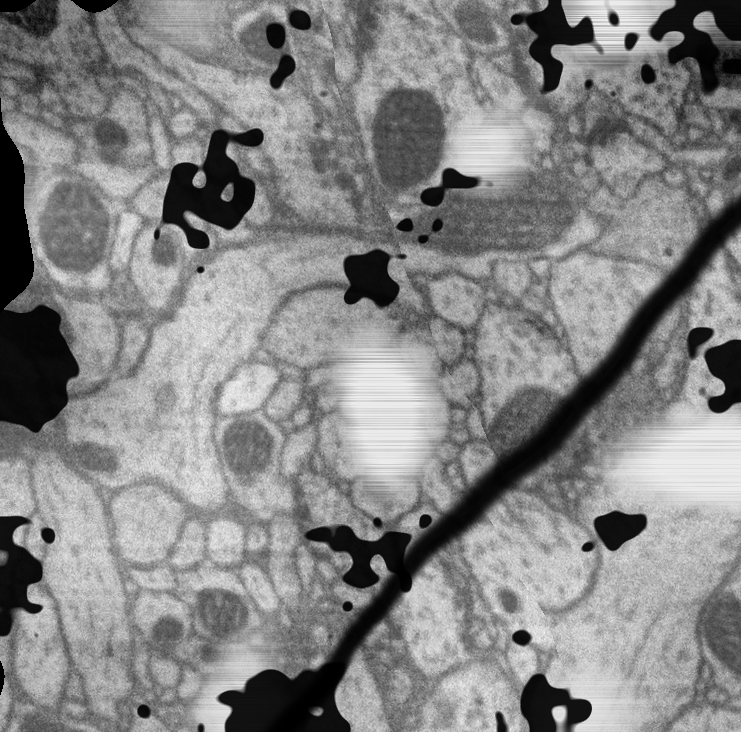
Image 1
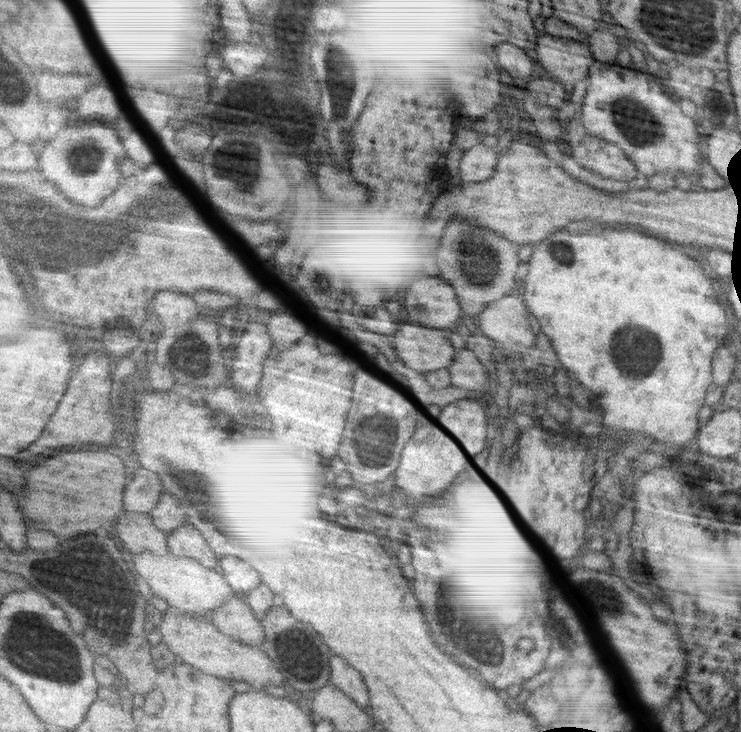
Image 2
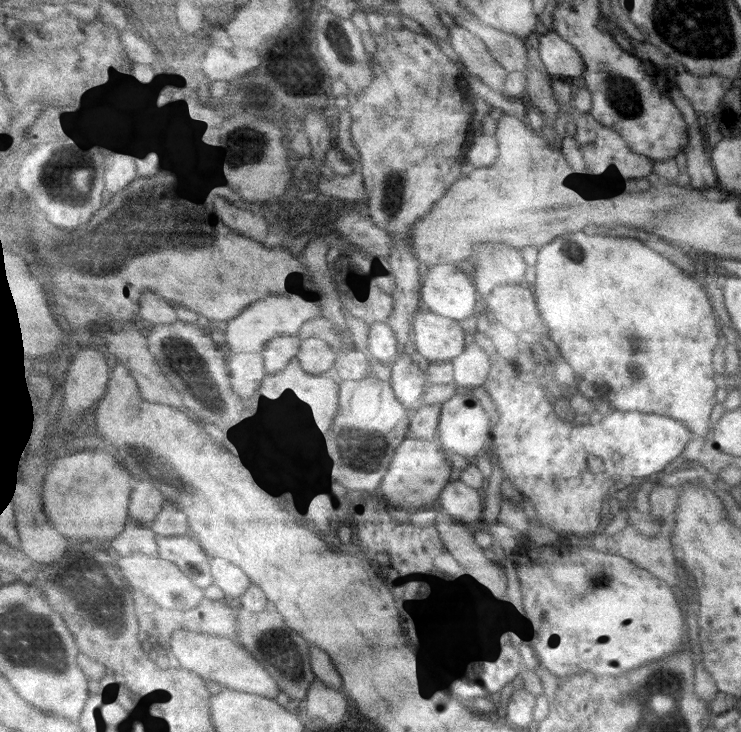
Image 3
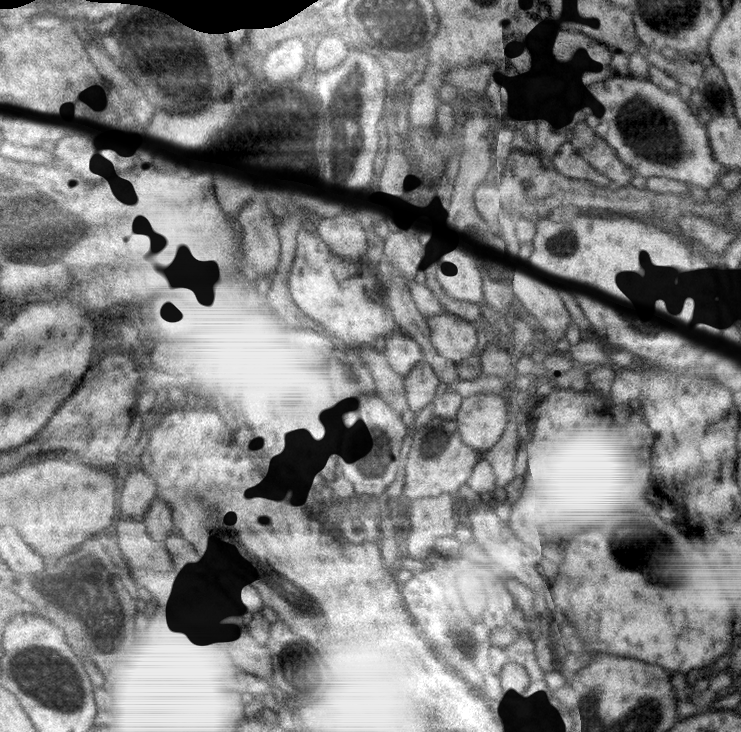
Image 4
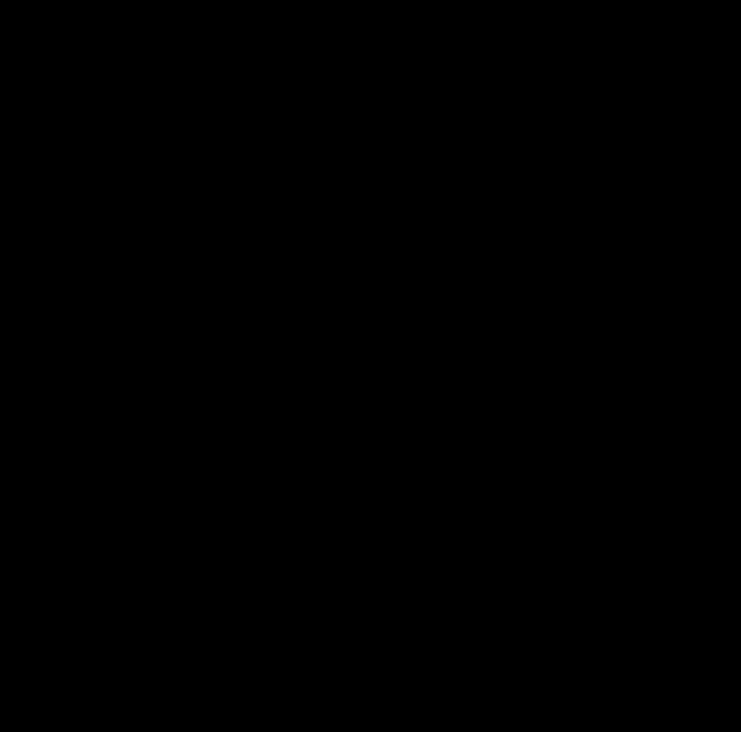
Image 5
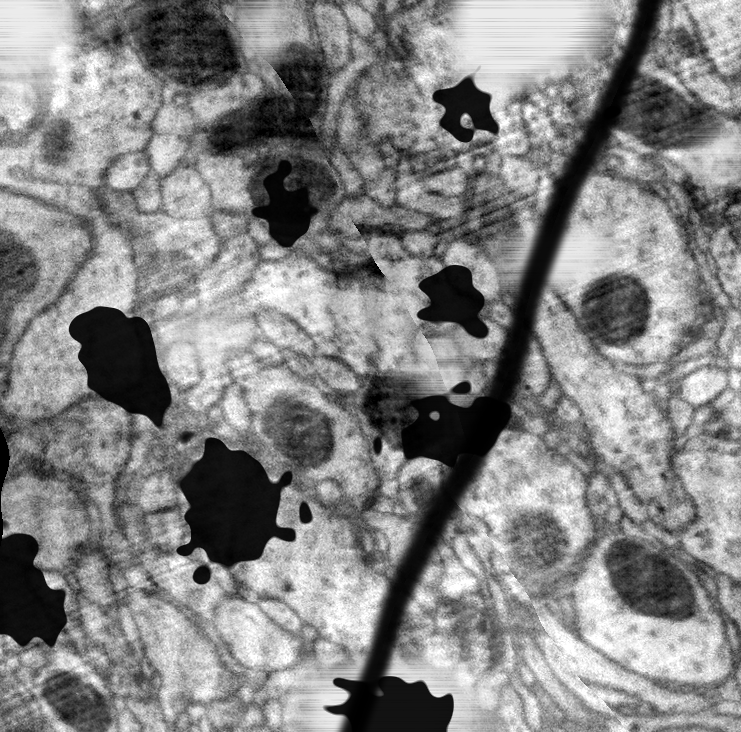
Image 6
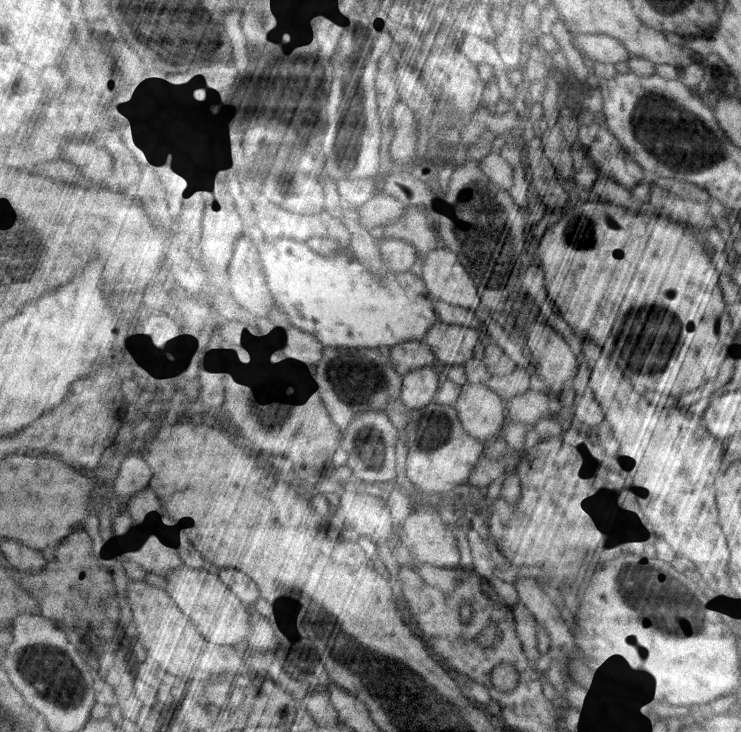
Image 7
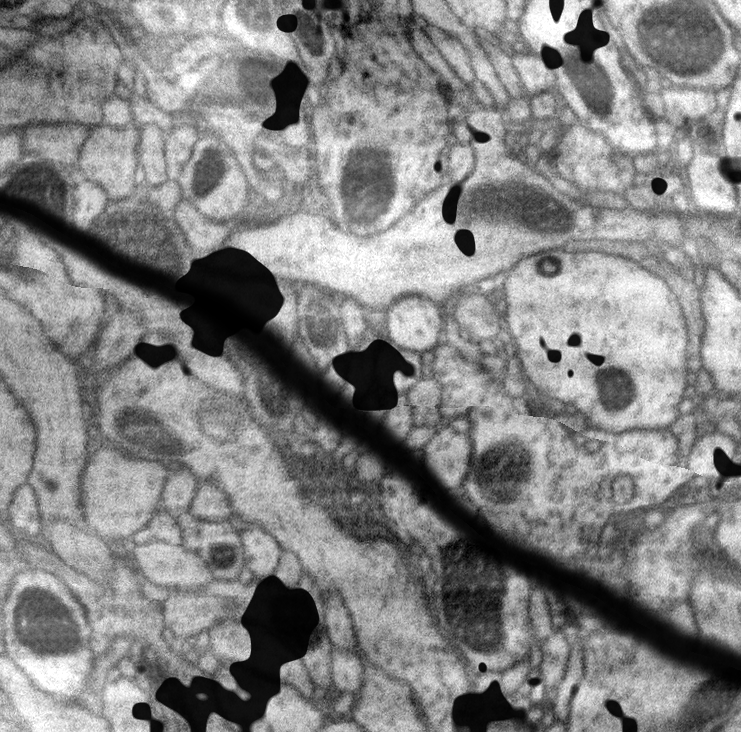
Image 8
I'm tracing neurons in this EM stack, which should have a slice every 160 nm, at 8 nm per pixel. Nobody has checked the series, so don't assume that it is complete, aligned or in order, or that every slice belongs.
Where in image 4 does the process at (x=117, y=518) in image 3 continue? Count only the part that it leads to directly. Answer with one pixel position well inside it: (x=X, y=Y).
(x=58, y=506)

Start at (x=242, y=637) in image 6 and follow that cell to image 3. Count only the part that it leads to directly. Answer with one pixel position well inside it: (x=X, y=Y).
(x=166, y=582)

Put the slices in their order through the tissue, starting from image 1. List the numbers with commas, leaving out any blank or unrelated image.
1, 8, 3, 2, 4, 7, 6

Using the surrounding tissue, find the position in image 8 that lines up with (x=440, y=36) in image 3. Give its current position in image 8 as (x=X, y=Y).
(x=418, y=44)

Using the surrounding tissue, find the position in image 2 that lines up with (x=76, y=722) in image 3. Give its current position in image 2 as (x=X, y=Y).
(x=80, y=719)

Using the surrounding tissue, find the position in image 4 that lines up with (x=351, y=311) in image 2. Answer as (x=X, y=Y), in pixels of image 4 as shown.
(x=382, y=286)

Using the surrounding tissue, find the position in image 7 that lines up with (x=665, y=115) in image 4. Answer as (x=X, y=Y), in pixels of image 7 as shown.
(x=674, y=110)

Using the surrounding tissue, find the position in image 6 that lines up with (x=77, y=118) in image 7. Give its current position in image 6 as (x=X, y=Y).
(x=94, y=138)

